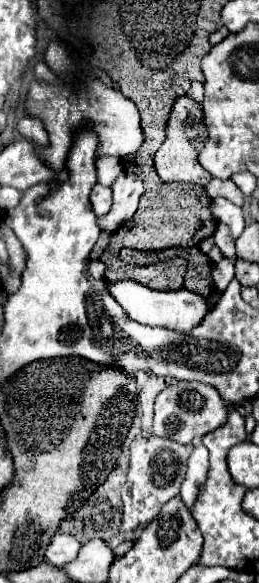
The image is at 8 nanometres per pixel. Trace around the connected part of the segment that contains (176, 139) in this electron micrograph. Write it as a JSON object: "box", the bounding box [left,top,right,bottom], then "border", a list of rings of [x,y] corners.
{"box":[154,94,212,186],"border":[[[184,94],[172,106],[166,126],[166,140],[154,156],[158,176],[164,182],[192,182],[206,186],[212,180],[212,176],[198,162],[198,152],[204,146],[204,140],[206,140],[206,128],[204,128],[202,106],[196,100],[192,100],[188,94]]]}

